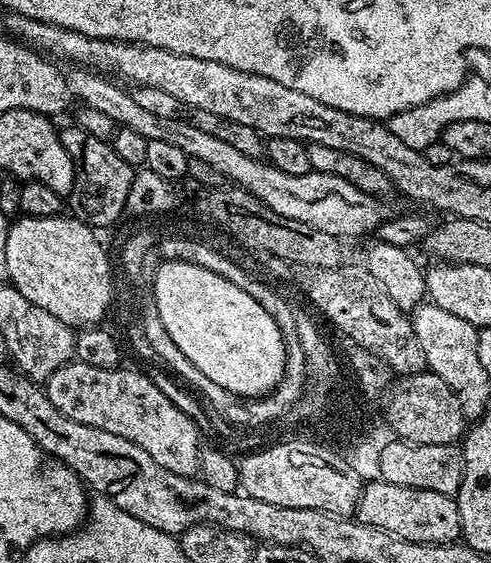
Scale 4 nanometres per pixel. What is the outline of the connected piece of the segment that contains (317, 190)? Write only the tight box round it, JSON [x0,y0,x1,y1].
[66,69,389,237]

